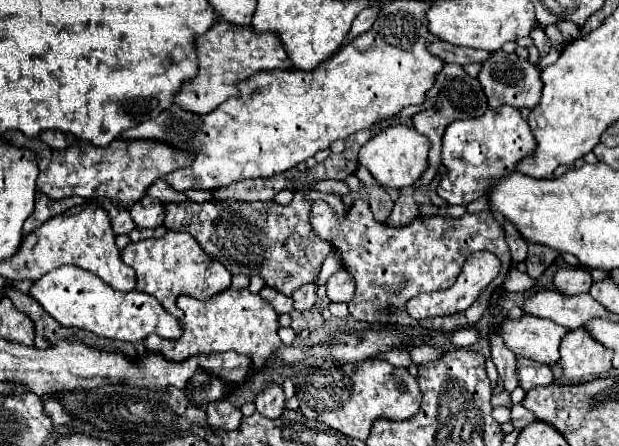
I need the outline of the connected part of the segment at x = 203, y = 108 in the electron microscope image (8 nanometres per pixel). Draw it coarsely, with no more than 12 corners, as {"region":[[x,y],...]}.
{"region":[[219,21],[199,35],[199,75],[175,97],[197,115],[257,71],[293,69],[277,35]]}

